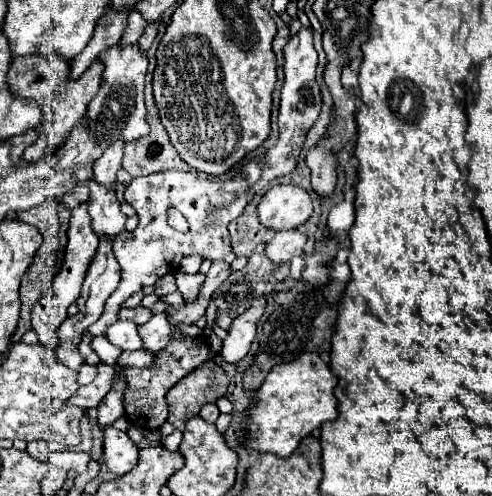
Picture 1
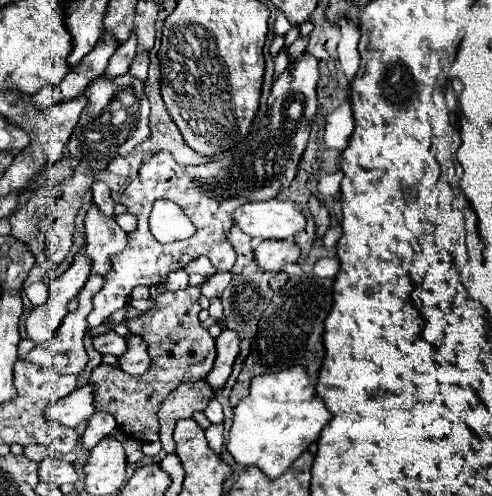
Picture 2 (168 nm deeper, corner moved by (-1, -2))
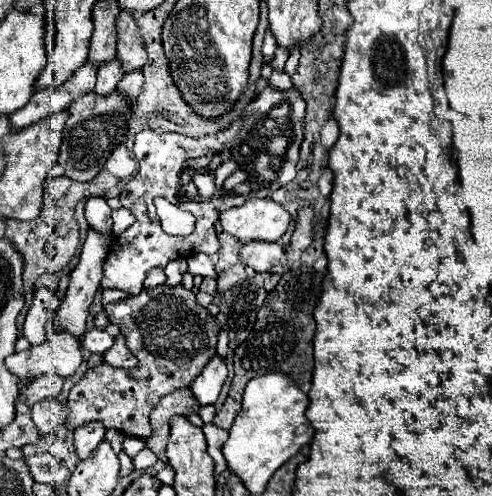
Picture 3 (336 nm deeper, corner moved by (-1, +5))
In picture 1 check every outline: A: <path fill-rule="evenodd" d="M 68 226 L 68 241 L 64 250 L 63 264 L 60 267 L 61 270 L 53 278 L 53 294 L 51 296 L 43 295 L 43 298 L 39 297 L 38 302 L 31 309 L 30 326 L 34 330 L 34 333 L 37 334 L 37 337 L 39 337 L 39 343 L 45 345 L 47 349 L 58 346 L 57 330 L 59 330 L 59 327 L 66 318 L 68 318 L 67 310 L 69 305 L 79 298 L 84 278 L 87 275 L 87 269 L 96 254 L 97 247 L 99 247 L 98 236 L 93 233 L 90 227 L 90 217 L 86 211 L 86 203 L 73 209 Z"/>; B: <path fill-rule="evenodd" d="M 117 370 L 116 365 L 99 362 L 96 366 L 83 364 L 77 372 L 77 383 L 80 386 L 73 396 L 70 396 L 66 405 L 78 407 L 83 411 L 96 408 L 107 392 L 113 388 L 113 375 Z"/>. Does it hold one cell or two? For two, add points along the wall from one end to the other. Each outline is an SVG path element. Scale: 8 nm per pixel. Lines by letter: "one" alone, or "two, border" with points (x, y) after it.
A: one
B: two, border (96, 366), (94, 377), (89, 383), (80, 386)

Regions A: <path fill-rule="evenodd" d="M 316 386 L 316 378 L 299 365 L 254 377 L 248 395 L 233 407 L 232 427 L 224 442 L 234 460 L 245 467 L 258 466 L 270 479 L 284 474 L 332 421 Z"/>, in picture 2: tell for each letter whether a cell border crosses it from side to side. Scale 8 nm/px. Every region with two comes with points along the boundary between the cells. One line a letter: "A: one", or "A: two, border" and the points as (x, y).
A: one

